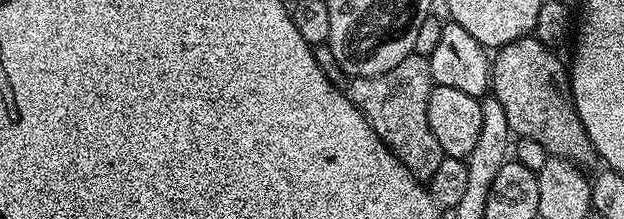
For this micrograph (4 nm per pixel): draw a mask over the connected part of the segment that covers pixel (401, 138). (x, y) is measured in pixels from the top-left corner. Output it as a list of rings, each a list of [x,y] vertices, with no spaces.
[[[412,54],[404,58],[404,62],[392,66],[384,74],[375,76],[355,76],[349,81],[348,95],[350,101],[363,112],[367,122],[376,130],[376,134],[386,143],[388,150],[408,166],[408,170],[419,180],[426,182],[434,177],[436,170],[440,170],[443,162],[440,142],[436,142],[436,134],[432,134],[432,126],[428,126],[428,98],[430,91],[436,87],[432,74],[430,73],[430,62],[425,55]]]

